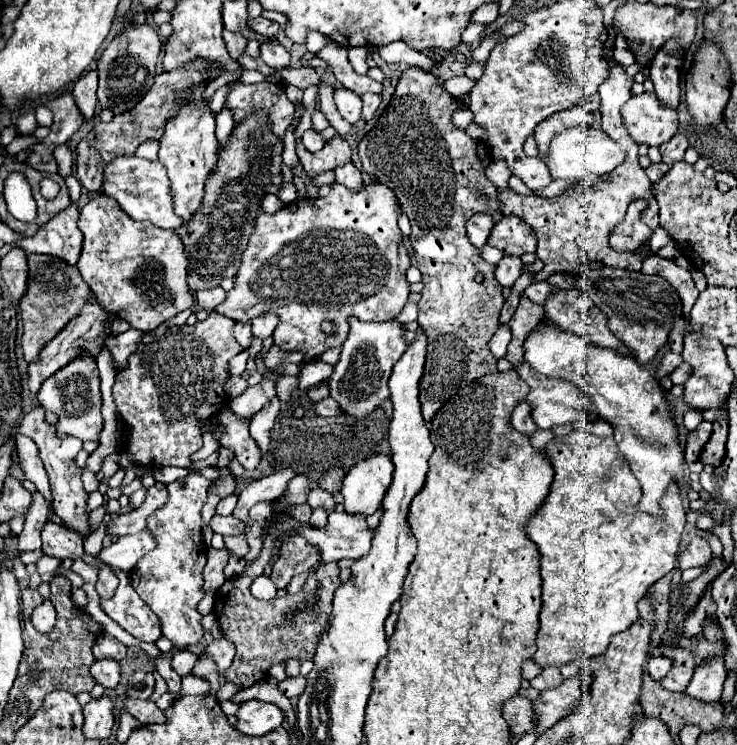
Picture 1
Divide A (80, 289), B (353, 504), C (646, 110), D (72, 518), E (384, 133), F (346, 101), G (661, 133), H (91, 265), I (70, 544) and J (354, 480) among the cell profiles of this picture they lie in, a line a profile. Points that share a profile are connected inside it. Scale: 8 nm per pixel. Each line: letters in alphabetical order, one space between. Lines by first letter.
A
B J
C G
D
E
F
H
I

